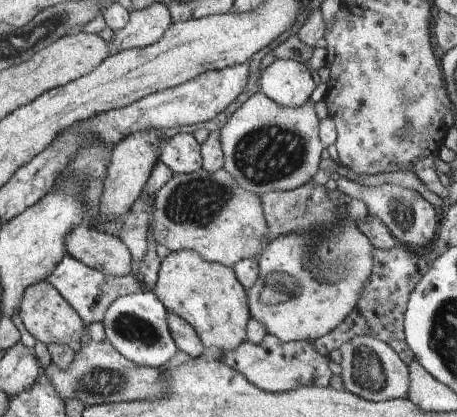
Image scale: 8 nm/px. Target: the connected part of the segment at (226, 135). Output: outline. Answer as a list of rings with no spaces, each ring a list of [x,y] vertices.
[[[261,91],[250,96],[222,126],[219,132],[219,144],[223,153],[223,168],[233,174],[241,188],[256,193],[258,196],[275,191],[290,191],[308,182],[320,164],[320,154],[324,142],[318,138],[318,116],[314,102],[308,100],[299,108],[282,107],[270,101]]]

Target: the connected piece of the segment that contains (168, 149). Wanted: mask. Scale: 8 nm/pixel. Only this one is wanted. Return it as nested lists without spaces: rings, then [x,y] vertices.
[[[177,134],[172,139],[168,139],[162,150],[162,163],[170,168],[173,175],[182,174],[188,175],[200,169],[200,146],[196,142],[193,134]]]

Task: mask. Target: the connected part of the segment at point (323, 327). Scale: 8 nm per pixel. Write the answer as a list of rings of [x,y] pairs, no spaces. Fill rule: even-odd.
[[[342,216],[342,218],[339,218],[338,224],[333,225],[332,228],[327,226],[326,228],[312,229],[311,232],[293,233],[290,236],[276,237],[266,247],[258,262],[258,279],[247,292],[249,294],[250,313],[253,314],[254,321],[257,321],[266,330],[267,334],[277,337],[280,341],[286,343],[291,341],[312,342],[334,331],[339,325],[346,324],[346,320],[350,320],[349,317],[353,314],[354,308],[356,308],[358,300],[360,300],[360,296],[366,292],[364,288],[366,288],[366,284],[368,284],[374,268],[374,246],[369,238],[356,226],[356,222],[352,222],[351,218]]]

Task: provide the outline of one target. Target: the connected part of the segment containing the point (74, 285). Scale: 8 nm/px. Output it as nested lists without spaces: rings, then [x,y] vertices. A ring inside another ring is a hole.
[[[69,254],[61,261],[56,271],[50,274],[48,282],[77,310],[86,326],[94,322],[102,322],[108,308],[110,308],[111,304],[118,300],[118,298],[133,293],[140,293],[145,289],[138,276],[127,275],[124,277],[116,277],[104,274],[97,269],[89,268],[88,265],[75,260]]]

